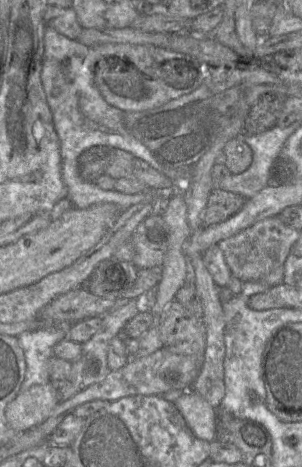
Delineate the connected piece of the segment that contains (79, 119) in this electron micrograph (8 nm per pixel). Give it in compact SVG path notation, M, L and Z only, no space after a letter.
M47 27L45 31L44 45L41 82L59 138L62 179L73 207L86 209L97 204L113 203L121 209L127 209L139 203L155 203L161 211L162 198L155 189L146 189L138 194L123 194L115 190L102 190L95 183L84 181L79 175L80 154L92 146L107 146L127 151L172 179L176 183L176 189L179 188L179 184L187 181L191 168L164 168L150 150L126 130L123 121L125 112L108 104L94 83L88 65L88 46L77 39L70 39L60 34L51 27Z

